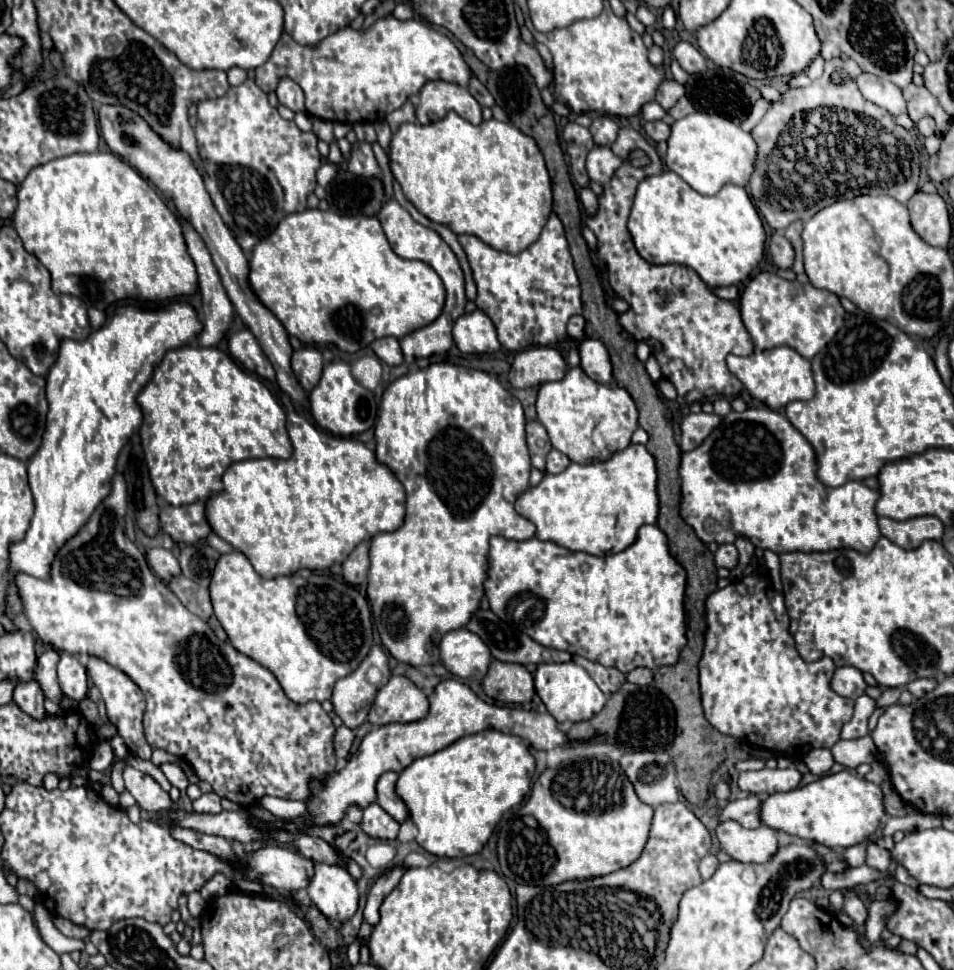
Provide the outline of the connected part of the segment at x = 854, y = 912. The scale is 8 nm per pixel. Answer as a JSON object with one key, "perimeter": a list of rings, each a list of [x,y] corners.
{"perimeter":[[[846,892],[846,900],[844,900],[844,908],[842,908],[852,920],[854,924],[862,926],[868,918],[868,912],[866,912],[866,906],[864,902],[854,894],[854,892]]]}

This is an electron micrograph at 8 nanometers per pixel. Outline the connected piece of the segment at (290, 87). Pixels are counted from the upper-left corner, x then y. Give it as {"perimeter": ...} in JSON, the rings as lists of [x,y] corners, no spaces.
{"perimeter":[[[288,76],[280,78],[278,88],[276,88],[276,96],[278,96],[280,104],[290,108],[292,112],[302,112],[304,110],[304,92],[292,78],[288,78]]]}

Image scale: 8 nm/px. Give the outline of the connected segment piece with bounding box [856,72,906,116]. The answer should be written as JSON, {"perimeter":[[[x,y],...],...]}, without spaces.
{"perimeter":[[[860,74],[856,78],[856,84],[860,88],[860,92],[874,104],[886,108],[890,114],[894,116],[900,116],[906,112],[906,102],[904,102],[904,96],[902,96],[902,90],[888,82],[888,80],[882,80],[874,74]]]}

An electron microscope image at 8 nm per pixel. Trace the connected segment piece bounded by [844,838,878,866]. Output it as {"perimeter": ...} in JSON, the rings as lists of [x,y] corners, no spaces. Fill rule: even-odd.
{"perimeter":[[[870,838],[870,840],[862,842],[862,844],[856,844],[856,846],[848,848],[848,850],[844,852],[844,858],[846,858],[848,866],[862,866],[862,864],[864,864],[864,860],[866,860],[864,846],[868,846],[868,842],[876,842],[876,840],[878,840],[878,838]]]}

